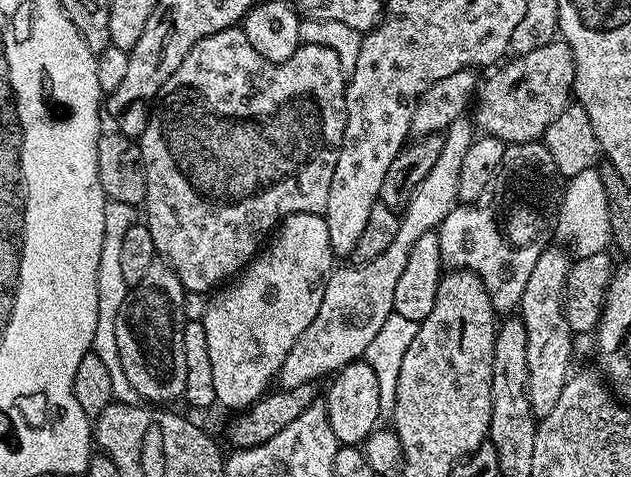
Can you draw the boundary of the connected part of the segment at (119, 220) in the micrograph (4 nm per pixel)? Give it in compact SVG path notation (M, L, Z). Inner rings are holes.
M111 200L105 201L102 256L98 260L98 328L94 332L92 341L92 350L96 352L98 359L106 364L106 370L110 374L110 381L113 384L113 399L129 404L135 403L138 395L136 389L130 384L130 380L126 380L126 372L122 372L122 360L118 356L118 340L114 336L114 324L118 320L118 308L122 308L126 296L130 293L126 279L122 277L122 239L126 236L127 229L137 225L137 222L137 207Z

